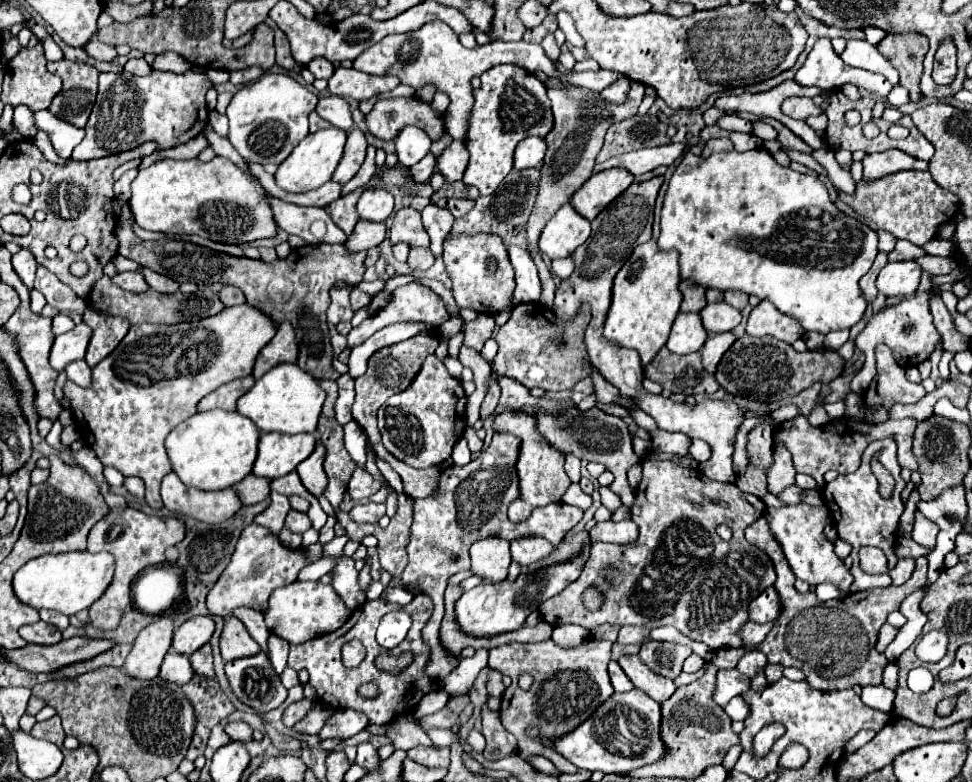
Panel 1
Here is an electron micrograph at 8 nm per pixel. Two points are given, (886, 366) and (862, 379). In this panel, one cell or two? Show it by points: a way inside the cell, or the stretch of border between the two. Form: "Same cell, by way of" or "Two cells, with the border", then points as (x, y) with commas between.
Two cells, with the border (861, 394), (867, 390), (869, 384), (871, 384), (876, 376), (875, 348), (879, 344), (887, 345), (893, 353), (895, 362), (900, 367), (906, 369)

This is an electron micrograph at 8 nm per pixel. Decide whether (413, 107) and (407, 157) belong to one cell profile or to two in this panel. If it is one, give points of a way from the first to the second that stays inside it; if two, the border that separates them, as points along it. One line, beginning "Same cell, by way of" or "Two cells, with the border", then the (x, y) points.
Two cells, with the border (394, 141), (404, 127), (416, 126), (423, 129), (432, 142)

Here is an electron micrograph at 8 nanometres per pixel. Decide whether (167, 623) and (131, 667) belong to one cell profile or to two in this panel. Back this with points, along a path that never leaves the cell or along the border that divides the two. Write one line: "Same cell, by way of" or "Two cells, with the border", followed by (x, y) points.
Same cell, by way of (153, 646)

